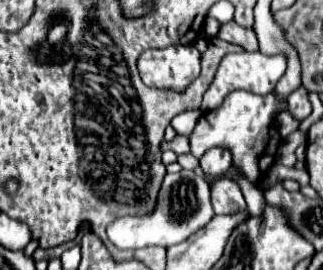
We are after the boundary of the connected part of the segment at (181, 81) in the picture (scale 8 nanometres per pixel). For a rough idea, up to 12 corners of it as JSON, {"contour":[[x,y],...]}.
{"contour":[[191,45],[145,51],[149,87],[185,91],[199,75]]}

